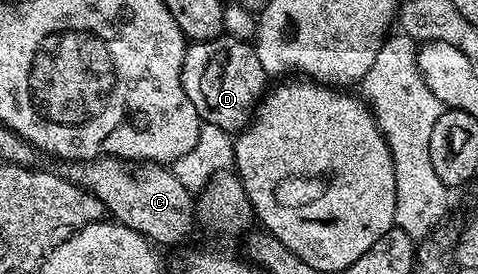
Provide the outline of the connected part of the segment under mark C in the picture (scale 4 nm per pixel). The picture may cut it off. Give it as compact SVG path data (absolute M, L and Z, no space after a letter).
M96 158L82 162L67 162L62 165L62 175L68 182L91 192L105 206L110 217L126 228L137 230L145 239L150 240L152 245L179 244L195 228L195 216L197 220L196 197L186 189L174 176L172 169L167 166L139 166L134 172L134 167L128 166L118 158Z

